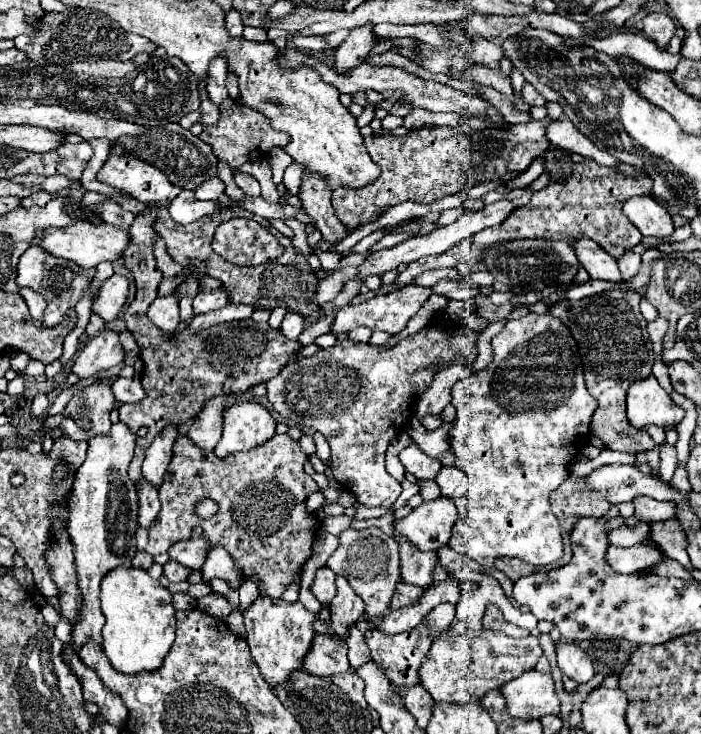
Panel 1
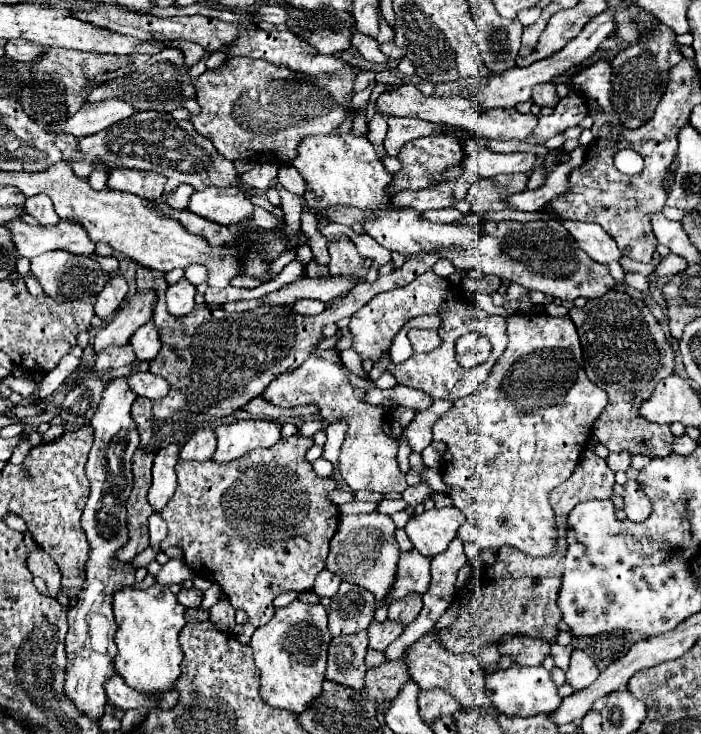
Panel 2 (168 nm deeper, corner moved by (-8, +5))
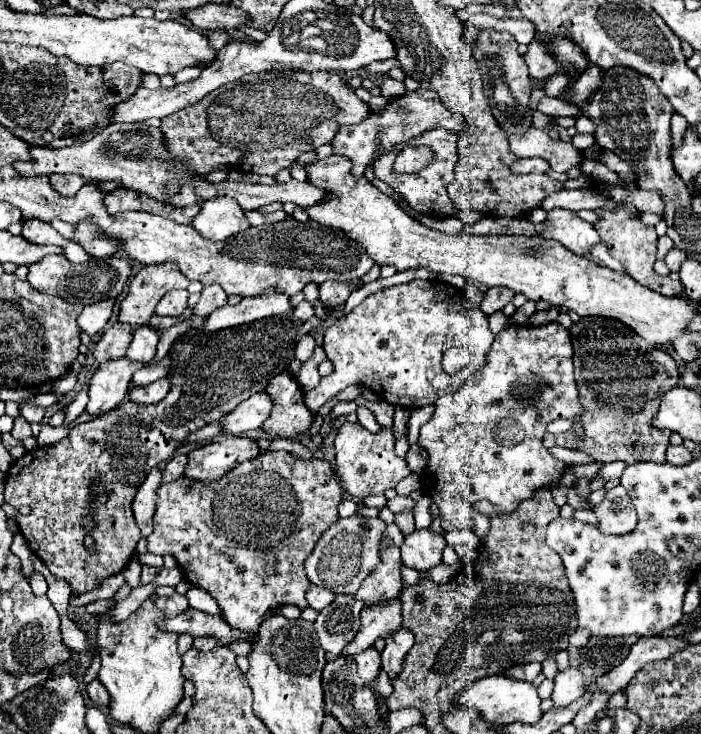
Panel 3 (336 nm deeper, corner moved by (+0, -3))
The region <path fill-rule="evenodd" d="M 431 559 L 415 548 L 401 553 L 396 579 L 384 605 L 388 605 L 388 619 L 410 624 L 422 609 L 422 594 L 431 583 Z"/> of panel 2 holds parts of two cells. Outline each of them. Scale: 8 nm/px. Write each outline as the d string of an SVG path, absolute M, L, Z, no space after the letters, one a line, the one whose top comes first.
M415 548L401 553L396 569L396 579L384 605L410 594L420 596L425 594L431 583L431 559L432 556L425 556Z
M410 594L403 599L390 602L388 607L388 619L408 625L420 614L422 597Z

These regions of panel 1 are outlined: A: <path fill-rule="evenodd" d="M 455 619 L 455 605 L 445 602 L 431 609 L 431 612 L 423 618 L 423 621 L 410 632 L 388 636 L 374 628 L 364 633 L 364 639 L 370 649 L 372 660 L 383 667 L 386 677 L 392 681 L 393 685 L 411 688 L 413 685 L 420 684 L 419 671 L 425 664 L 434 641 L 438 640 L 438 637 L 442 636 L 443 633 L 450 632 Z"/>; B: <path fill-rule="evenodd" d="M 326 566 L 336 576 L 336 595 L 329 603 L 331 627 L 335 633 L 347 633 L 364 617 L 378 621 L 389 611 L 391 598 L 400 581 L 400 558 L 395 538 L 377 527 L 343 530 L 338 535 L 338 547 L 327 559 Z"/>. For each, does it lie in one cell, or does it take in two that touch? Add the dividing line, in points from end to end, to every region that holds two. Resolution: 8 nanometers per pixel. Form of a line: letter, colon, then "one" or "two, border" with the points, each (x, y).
A: one
B: two, border (336, 576), (341, 574), (362, 600), (364, 605), (363, 614), (365, 616)

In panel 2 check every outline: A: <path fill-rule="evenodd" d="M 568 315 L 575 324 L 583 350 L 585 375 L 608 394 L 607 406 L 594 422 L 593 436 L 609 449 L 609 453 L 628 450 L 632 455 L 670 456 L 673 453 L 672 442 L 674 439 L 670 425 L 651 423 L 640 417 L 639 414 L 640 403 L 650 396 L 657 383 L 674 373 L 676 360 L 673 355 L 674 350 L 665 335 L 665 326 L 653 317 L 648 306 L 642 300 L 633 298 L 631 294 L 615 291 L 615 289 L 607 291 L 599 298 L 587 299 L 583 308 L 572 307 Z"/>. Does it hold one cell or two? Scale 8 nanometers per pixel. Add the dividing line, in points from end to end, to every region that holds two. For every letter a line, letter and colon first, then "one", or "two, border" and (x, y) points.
A: one

